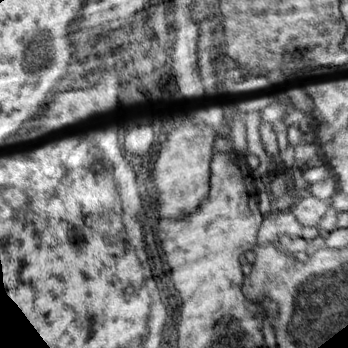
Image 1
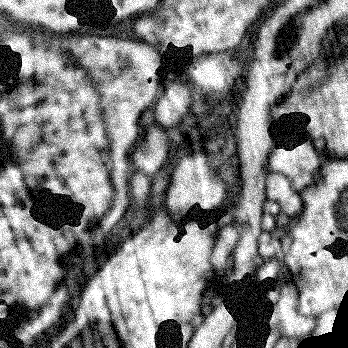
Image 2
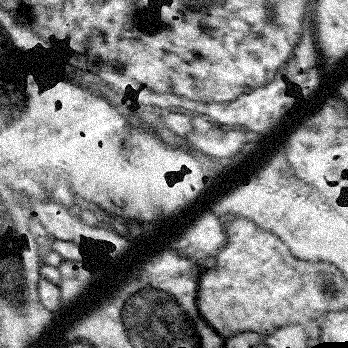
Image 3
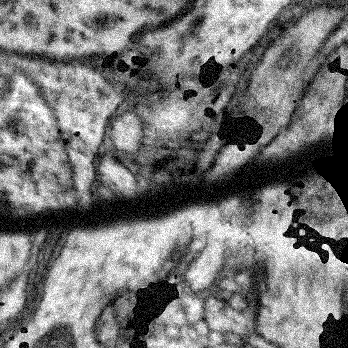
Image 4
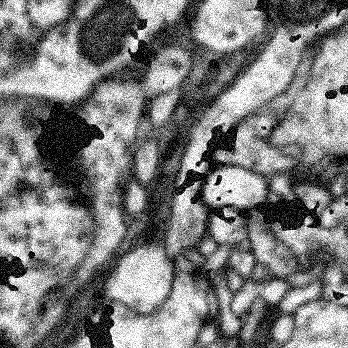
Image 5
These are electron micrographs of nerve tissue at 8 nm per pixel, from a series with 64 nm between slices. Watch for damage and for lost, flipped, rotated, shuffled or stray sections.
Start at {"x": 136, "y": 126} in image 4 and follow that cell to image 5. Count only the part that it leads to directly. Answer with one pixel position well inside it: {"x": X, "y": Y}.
{"x": 160, "y": 112}

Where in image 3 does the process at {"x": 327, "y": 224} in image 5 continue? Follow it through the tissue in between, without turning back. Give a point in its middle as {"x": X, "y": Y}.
{"x": 259, "y": 285}

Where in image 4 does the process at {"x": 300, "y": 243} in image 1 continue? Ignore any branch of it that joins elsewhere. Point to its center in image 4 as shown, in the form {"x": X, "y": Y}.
{"x": 171, "y": 313}

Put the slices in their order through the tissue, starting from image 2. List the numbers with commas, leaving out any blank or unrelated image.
2, 3, 4, 1, 5

